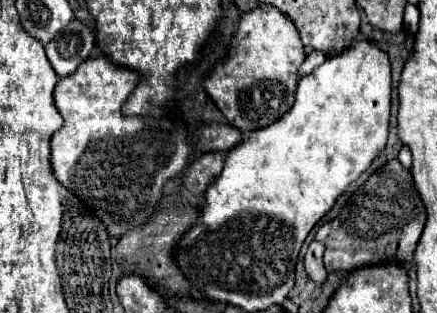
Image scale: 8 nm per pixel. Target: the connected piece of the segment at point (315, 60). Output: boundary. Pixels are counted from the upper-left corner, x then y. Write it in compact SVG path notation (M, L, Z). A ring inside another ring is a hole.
M312 52L312 54L308 54L306 62L300 66L300 76L310 74L310 72L312 72L316 66L320 66L324 60L326 60L326 54L322 54L322 52Z

